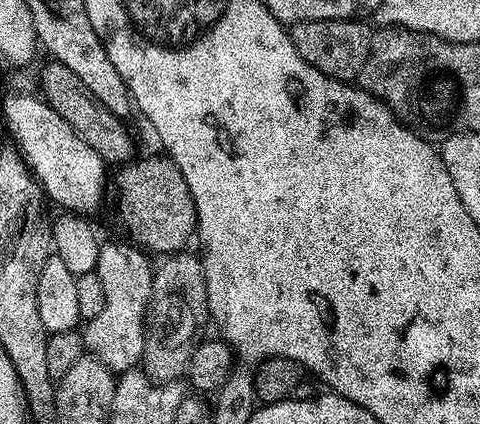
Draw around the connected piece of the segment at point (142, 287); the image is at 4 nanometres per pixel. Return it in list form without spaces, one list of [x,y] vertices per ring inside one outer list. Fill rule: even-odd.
[[[104,242],[100,246],[94,271],[101,277],[105,289],[105,309],[90,319],[81,331],[86,350],[116,373],[130,371],[142,360],[145,320],[151,302],[153,263],[143,256],[146,254],[138,246],[127,243]]]

